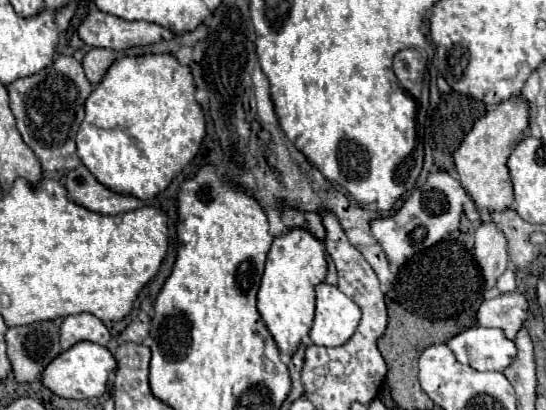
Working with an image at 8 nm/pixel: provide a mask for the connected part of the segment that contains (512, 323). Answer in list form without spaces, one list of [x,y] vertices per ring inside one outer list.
[[[521,292],[499,294],[481,302],[477,322],[485,328],[501,328],[507,338],[515,338],[529,316],[527,298]]]

